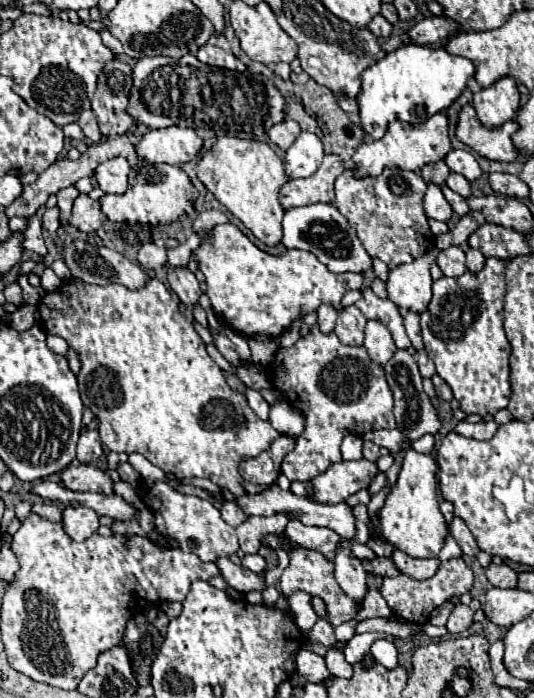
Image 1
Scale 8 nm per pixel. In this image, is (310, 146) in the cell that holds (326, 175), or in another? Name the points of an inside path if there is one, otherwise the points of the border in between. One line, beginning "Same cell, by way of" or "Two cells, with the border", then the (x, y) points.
Two cells, with the border (291, 178), (297, 179), (311, 177), (319, 169), (319, 164), (322, 164), (322, 161), (326, 158), (327, 154)

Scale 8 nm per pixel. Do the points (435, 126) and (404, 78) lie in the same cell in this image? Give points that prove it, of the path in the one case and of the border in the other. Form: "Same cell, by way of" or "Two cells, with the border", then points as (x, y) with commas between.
Two cells, with the border (374, 140), (382, 139), (386, 134), (389, 124), (394, 121), (400, 120), (417, 125), (425, 123), (426, 119), (429, 119), (436, 113), (445, 112)

